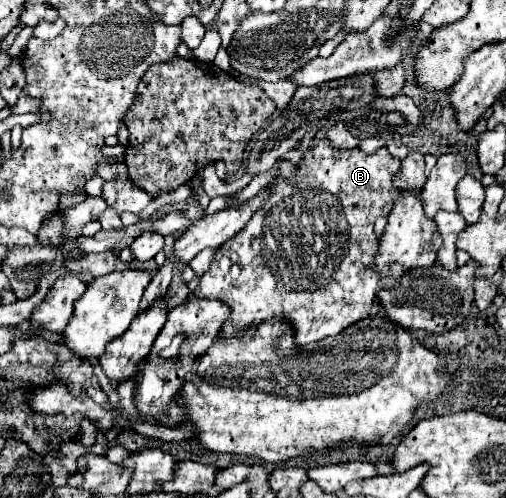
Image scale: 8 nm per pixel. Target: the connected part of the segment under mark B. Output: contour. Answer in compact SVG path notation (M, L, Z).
M327 137L311 145L303 155L297 179L293 183L275 185L269 201L255 213L245 229L221 245L209 271L201 277L195 295L221 299L231 305L233 311L219 335L233 337L265 319L285 317L297 329L297 345L309 345L369 317L379 291L379 275L373 269L379 239L373 231L373 223L381 215L387 217L401 195L391 183L397 165L399 159L391 157L385 147L367 155L361 149L335 149Z

